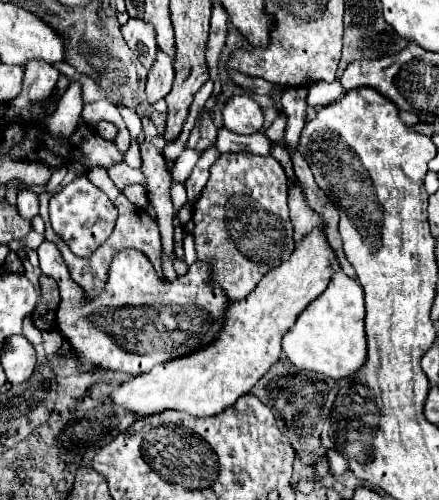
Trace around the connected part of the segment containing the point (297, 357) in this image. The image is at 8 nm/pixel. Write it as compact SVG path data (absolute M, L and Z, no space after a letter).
M342 272L334 274L320 298L298 316L294 328L284 336L282 348L286 358L300 370L326 374L334 380L354 376L366 364L364 314L362 286Z

